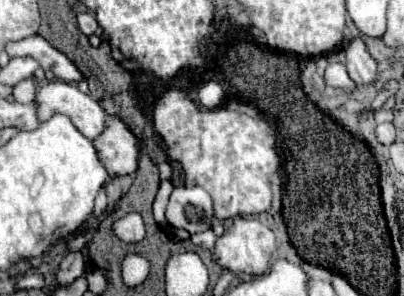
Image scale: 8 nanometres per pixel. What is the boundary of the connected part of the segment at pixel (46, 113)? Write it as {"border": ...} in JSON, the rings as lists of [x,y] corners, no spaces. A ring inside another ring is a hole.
{"border":[[[50,81],[44,83],[36,93],[36,115],[40,121],[48,121],[56,113],[64,113],[72,119],[76,129],[88,137],[94,139],[104,129],[104,117],[106,111],[100,107],[100,103],[80,93],[78,85],[64,83],[64,81]]]}

